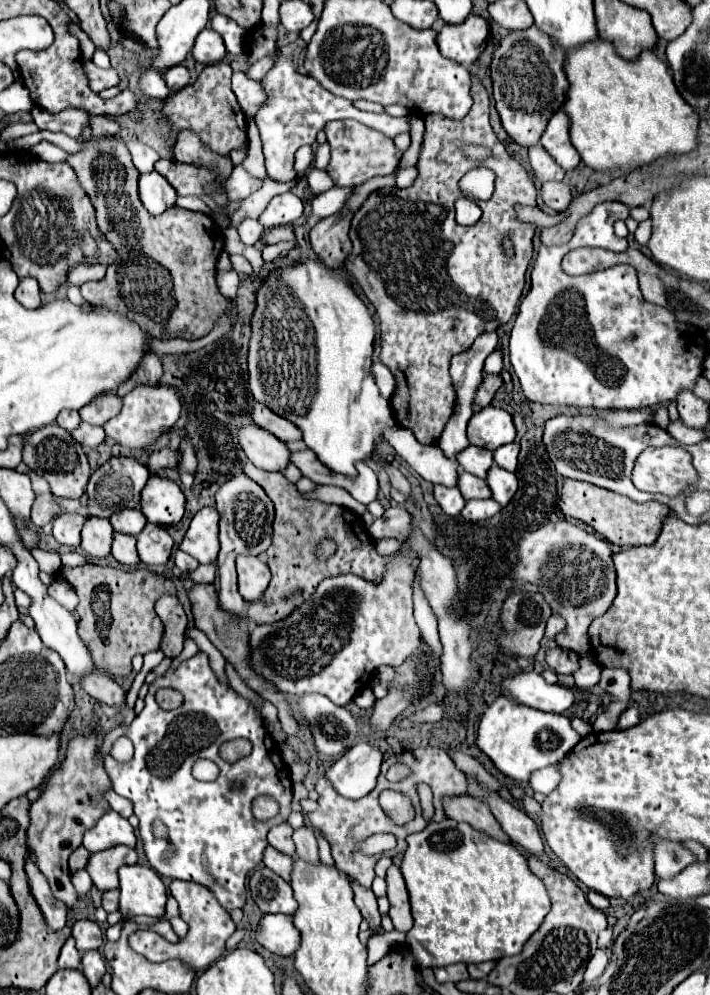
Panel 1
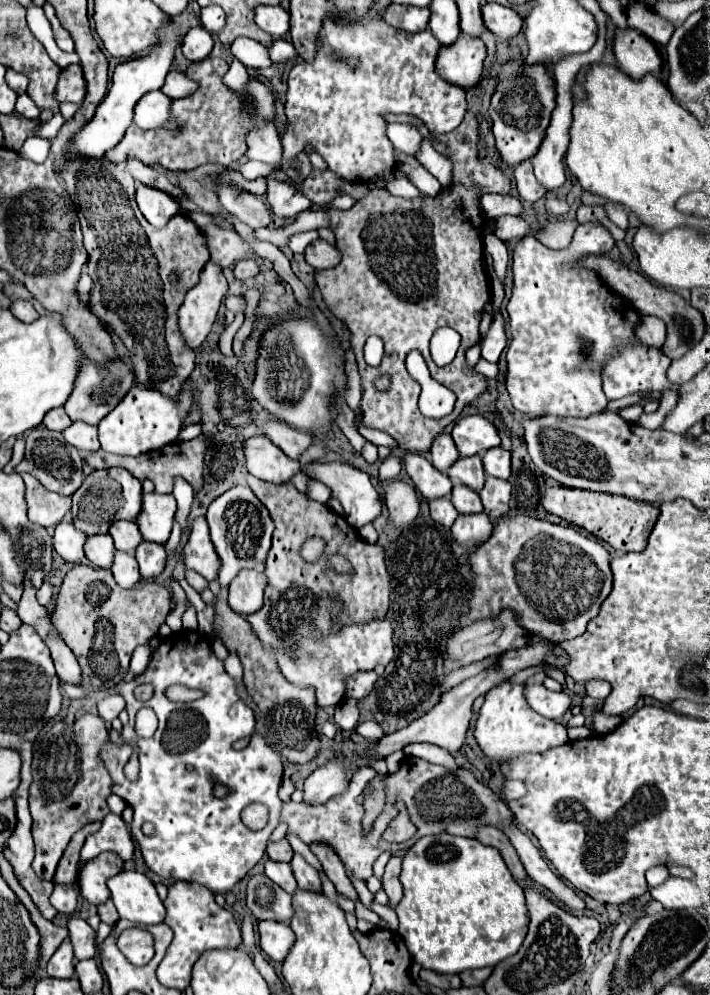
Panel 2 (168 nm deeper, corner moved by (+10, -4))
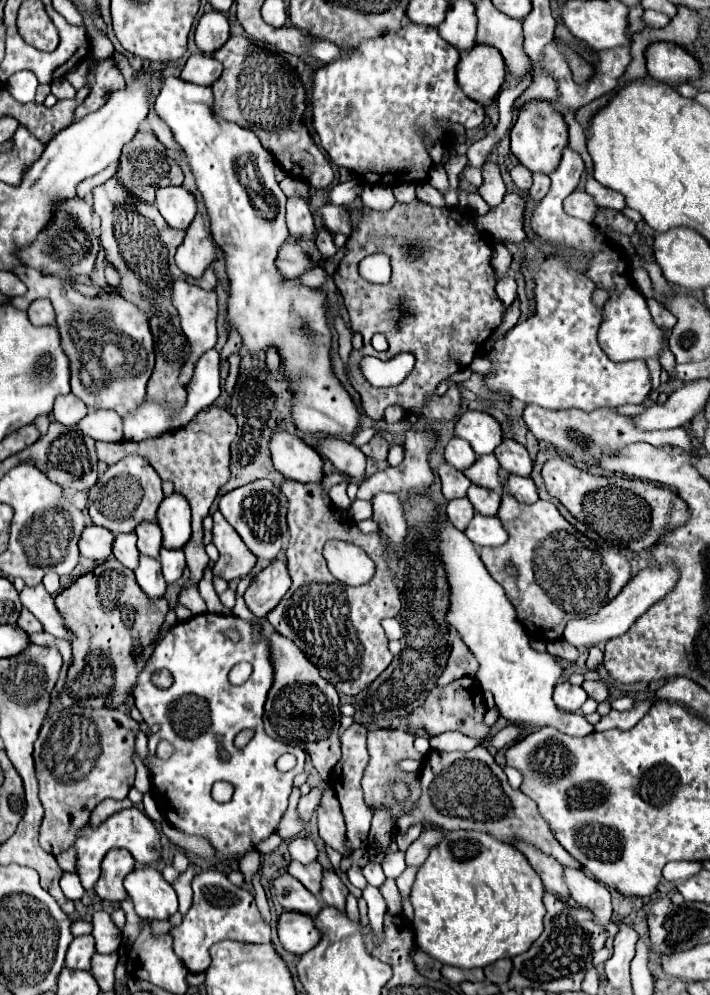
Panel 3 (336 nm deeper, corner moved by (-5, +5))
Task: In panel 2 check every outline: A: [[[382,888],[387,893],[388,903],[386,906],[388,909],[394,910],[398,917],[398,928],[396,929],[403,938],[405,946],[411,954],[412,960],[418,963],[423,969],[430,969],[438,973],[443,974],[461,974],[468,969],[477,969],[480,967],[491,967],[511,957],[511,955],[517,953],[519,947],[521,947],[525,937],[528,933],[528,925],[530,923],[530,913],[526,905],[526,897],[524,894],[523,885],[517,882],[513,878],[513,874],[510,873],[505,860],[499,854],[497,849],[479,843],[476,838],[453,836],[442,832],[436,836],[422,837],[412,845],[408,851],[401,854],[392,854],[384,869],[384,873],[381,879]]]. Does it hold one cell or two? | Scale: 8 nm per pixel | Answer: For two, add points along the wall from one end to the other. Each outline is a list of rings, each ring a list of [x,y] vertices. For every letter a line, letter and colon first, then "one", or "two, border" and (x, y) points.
A: two, border (402, 855), (401, 870), (398, 877), (402, 887), (402, 896), (395, 910)

